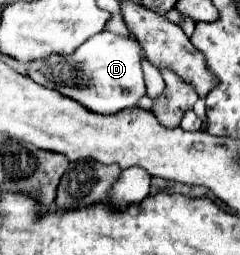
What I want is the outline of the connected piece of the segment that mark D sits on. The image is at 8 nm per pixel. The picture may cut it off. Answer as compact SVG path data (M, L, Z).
M102 31L82 43L72 55L52 55L46 61L34 61L28 65L28 77L42 83L48 89L58 89L62 95L78 101L96 113L116 113L128 107L136 107L146 95L142 77L144 49L134 35L116 35Z

